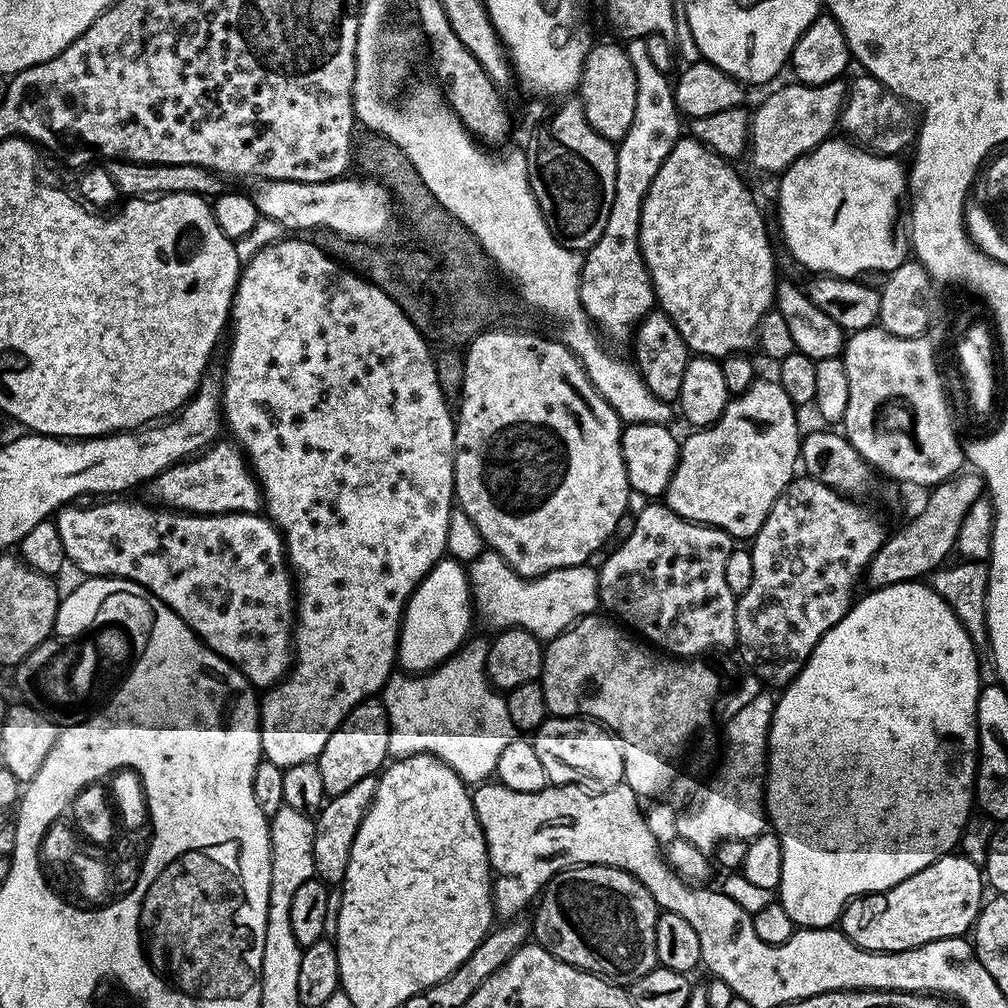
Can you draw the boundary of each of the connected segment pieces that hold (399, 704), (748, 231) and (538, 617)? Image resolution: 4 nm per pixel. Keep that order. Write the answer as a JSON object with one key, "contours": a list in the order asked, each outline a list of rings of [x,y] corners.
{"contours":[[[[469,639],[459,652],[431,672],[423,674],[393,674],[382,689],[384,709],[388,715],[388,755],[392,758],[427,754],[438,758],[463,778],[469,786],[479,786],[495,773],[502,750],[510,746],[517,735],[517,728],[510,722],[506,699],[488,680],[486,658],[489,641]]],[[[691,138],[677,140],[670,150],[670,154],[666,154],[666,162],[662,162],[658,174],[654,174],[654,182],[650,182],[650,190],[644,199],[640,219],[640,249],[644,264],[648,267],[648,273],[652,279],[652,289],[656,291],[656,304],[659,311],[666,313],[672,319],[678,334],[682,334],[682,338],[693,353],[709,358],[744,354],[749,351],[748,347],[753,347],[756,327],[760,325],[760,319],[773,307],[778,283],[776,264],[772,261],[772,248],[768,245],[768,232],[764,229],[764,216],[760,213],[760,208],[756,205],[751,190],[744,185],[743,178],[732,168],[735,167],[729,161],[714,154],[714,150],[702,146],[702,142]]],[[[485,550],[479,558],[467,565],[468,586],[472,593],[472,603],[477,617],[480,616],[492,627],[492,630],[506,628],[525,628],[527,632],[533,632],[541,641],[553,640],[576,621],[584,616],[593,615],[600,604],[600,578],[597,569],[591,563],[559,568],[548,572],[544,576],[529,578],[520,576],[507,562],[496,552]]]]}

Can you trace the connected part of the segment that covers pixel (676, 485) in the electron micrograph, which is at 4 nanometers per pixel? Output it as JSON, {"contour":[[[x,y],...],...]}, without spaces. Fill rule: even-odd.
{"contour":[[[758,378],[742,395],[732,396],[715,424],[689,431],[685,440],[683,437],[680,457],[668,483],[667,511],[696,524],[721,528],[733,538],[755,538],[762,522],[766,522],[771,514],[774,502],[786,491],[798,472],[802,431],[796,421],[796,412],[797,405],[786,398],[786,390],[782,390],[780,383],[772,378]]]}

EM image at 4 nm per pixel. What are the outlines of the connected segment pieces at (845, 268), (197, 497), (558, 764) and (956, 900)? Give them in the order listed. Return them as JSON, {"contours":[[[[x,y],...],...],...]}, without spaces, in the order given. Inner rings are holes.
{"contours":[[[[829,138],[824,140],[814,150],[807,152],[802,158],[795,160],[790,167],[784,169],[780,180],[780,228],[784,231],[784,244],[792,251],[792,256],[804,268],[809,268],[812,274],[827,274],[829,276],[842,276],[845,278],[863,277],[863,272],[881,272],[887,274],[894,271],[898,265],[905,263],[910,252],[910,240],[907,235],[896,232],[896,219],[900,216],[900,199],[906,196],[910,188],[910,176],[899,163],[899,159],[890,156],[877,156],[874,152],[869,152],[866,148],[861,148],[855,142],[847,139]]],[[[221,438],[204,451],[179,460],[174,466],[162,470],[146,485],[147,499],[153,505],[174,512],[190,512],[193,516],[217,516],[231,512],[259,513],[264,506],[264,492],[256,480],[256,473],[239,444]]],[[[552,716],[536,729],[530,743],[538,754],[542,766],[546,769],[549,781],[553,785],[569,784],[585,788],[587,792],[605,792],[624,783],[624,750],[615,735],[609,729],[587,718],[570,716]]],[[[962,854],[941,855],[933,864],[918,870],[910,878],[898,882],[888,892],[883,893],[884,905],[876,908],[868,916],[869,897],[857,896],[854,900],[849,900],[844,906],[844,912],[840,915],[838,927],[845,932],[851,940],[858,946],[862,946],[871,952],[901,952],[922,946],[926,942],[938,942],[942,938],[954,938],[964,936],[965,933],[975,925],[976,915],[980,913],[982,905],[985,903],[986,877],[981,865],[970,862]]]]}

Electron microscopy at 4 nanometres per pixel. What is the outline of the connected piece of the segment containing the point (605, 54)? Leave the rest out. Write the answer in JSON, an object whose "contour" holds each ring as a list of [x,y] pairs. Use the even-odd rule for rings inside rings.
{"contour":[[[593,43],[586,54],[578,85],[578,99],[584,105],[586,122],[590,122],[602,138],[618,142],[626,138],[626,130],[630,130],[630,122],[634,122],[634,101],[637,98],[638,78],[634,78],[634,66],[628,57],[627,47]]]}

